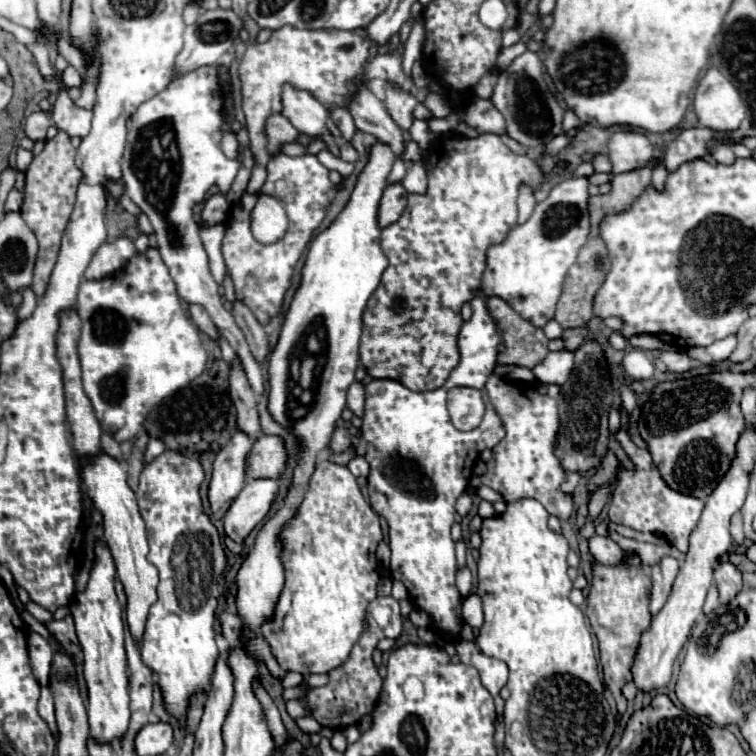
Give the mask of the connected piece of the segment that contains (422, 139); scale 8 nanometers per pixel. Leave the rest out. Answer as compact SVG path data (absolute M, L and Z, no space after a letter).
M414 119L412 127L410 127L410 135L412 135L412 139L414 139L422 149L428 149L428 145L430 145L430 129L428 129L426 121Z

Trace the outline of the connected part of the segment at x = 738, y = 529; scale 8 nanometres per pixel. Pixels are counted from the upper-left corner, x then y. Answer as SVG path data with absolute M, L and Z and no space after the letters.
M734 513L732 521L730 521L730 535L732 535L738 543L742 543L742 541L744 541L744 531L742 531L742 515L740 515L740 513Z

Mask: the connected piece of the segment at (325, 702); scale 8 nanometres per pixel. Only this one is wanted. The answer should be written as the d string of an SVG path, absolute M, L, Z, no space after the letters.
M368 611L366 629L360 635L360 639L356 641L348 661L328 673L328 677L330 677L328 685L306 693L304 707L306 707L308 715L314 717L322 727L328 727L332 731L344 731L350 725L360 725L360 721L372 713L372 709L376 707L380 689L382 689L382 677L372 661L372 651L376 649L376 645L382 637L384 637L384 629L376 625L374 617Z

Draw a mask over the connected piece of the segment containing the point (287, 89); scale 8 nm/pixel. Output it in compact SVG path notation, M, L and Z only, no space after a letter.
M284 85L282 87L282 115L290 119L290 123L304 135L320 137L326 141L328 149L338 155L338 147L334 145L334 139L330 131L326 129L326 119L328 119L328 109L312 97L304 89L296 89L294 85Z

